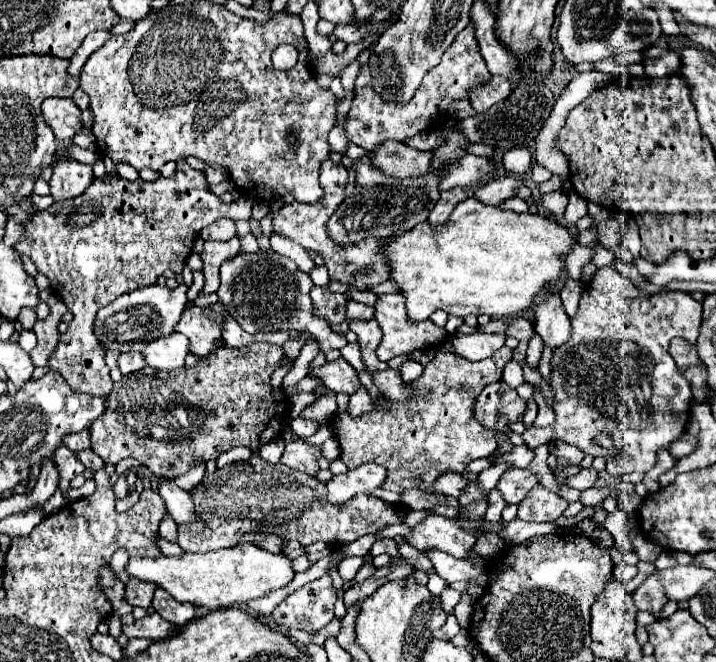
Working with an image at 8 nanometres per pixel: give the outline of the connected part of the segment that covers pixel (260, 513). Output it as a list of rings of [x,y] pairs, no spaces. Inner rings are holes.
[[[260,455],[250,461],[236,461],[210,475],[192,489],[194,509],[204,517],[192,529],[178,527],[176,543],[184,551],[208,551],[220,547],[234,547],[246,533],[274,533],[284,541],[298,541],[312,545],[324,541],[326,545],[344,545],[360,539],[362,535],[376,533],[384,525],[400,523],[408,509],[386,505],[376,497],[354,497],[344,505],[330,505],[326,501],[326,485],[312,475],[288,469],[282,463],[268,463]]]

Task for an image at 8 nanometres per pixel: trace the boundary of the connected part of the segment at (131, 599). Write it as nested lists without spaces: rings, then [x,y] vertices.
[[[130,579],[126,583],[126,599],[132,607],[144,607],[148,609],[152,603],[152,595],[156,591],[156,585],[150,585],[146,581],[138,581],[138,579]]]

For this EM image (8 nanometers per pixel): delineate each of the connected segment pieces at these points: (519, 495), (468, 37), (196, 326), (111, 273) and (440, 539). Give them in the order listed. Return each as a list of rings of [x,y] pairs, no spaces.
[[[512,467],[500,477],[498,491],[506,499],[506,503],[516,503],[518,505],[534,485],[538,485],[536,475],[532,475],[528,469]]]
[[[468,25],[456,39],[454,43],[446,49],[442,63],[438,67],[434,67],[422,81],[422,85],[416,89],[416,95],[412,97],[412,101],[408,101],[406,105],[398,105],[398,103],[386,103],[380,99],[378,93],[374,93],[370,81],[370,69],[368,65],[360,67],[360,75],[356,79],[356,87],[354,87],[354,101],[352,101],[352,109],[348,113],[348,121],[344,125],[346,129],[346,137],[350,143],[362,147],[362,149],[374,149],[376,145],[380,145],[386,139],[398,139],[404,141],[408,137],[414,137],[420,131],[426,131],[434,125],[440,125],[442,119],[446,119],[448,115],[448,105],[458,101],[458,99],[468,99],[468,91],[488,83],[490,79],[490,71],[486,69],[486,63],[480,55],[478,43],[474,39],[474,27]]]
[[[222,303],[208,307],[192,305],[184,309],[184,317],[180,317],[180,321],[176,323],[176,331],[190,339],[192,355],[204,357],[216,347],[216,339],[222,337],[222,313]]]
[[[186,163],[178,165],[178,167],[176,167],[176,173],[174,173],[172,177],[168,177],[168,179],[160,177],[160,179],[156,179],[156,181],[142,181],[142,179],[126,181],[126,179],[120,179],[118,175],[104,175],[102,179],[92,181],[90,189],[86,189],[80,197],[68,199],[68,201],[58,201],[58,203],[52,203],[52,205],[50,205],[48,209],[44,209],[44,211],[36,211],[28,221],[24,221],[24,239],[18,241],[18,243],[14,245],[14,249],[16,249],[20,255],[26,255],[26,257],[32,259],[32,263],[34,263],[36,269],[38,269],[38,273],[42,273],[44,277],[48,277],[54,295],[56,295],[58,299],[62,299],[62,303],[64,303],[64,305],[68,307],[68,311],[74,315],[74,319],[68,323],[66,333],[60,335],[58,345],[56,345],[56,349],[54,349],[52,355],[50,355],[48,367],[50,367],[52,371],[60,373],[60,375],[68,381],[68,385],[70,385],[72,391],[76,391],[76,393],[88,393],[88,395],[94,395],[94,397],[106,397],[106,395],[112,391],[112,385],[114,385],[114,383],[112,383],[112,379],[110,379],[110,369],[106,367],[106,361],[104,361],[104,353],[106,353],[106,351],[104,351],[104,347],[96,341],[96,337],[94,337],[94,333],[92,333],[92,321],[94,321],[94,317],[96,317],[96,311],[98,311],[100,307],[108,305],[110,301],[114,301],[116,297],[120,297],[120,295],[124,295],[124,293],[130,293],[132,289],[146,287],[146,285],[154,285],[156,279],[158,279],[166,269],[172,269],[172,271],[176,271],[176,273],[182,273],[182,269],[184,269],[184,265],[186,265],[186,259],[188,259],[188,255],[192,253],[192,245],[194,245],[194,241],[196,241],[196,235],[198,235],[206,225],[214,223],[214,221],[220,219],[220,217],[228,217],[228,219],[236,219],[236,221],[238,221],[238,219],[250,219],[250,211],[252,211],[252,201],[250,201],[250,199],[244,199],[244,197],[238,199],[238,201],[234,201],[234,203],[222,203],[214,193],[208,191],[208,183],[206,183],[206,179],[204,179],[204,173],[202,173],[202,171],[194,171],[194,169],[192,169],[190,165],[186,165]]]
[[[428,515],[416,527],[412,527],[410,535],[406,535],[404,541],[420,551],[428,547],[444,551],[452,557],[466,557],[470,547],[476,543],[476,537],[460,529],[458,517],[448,519],[440,515]]]

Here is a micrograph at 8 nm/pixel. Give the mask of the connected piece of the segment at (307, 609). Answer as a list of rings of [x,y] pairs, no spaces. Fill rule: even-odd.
[[[330,575],[306,583],[302,589],[284,599],[274,611],[272,619],[278,625],[302,631],[318,631],[334,619],[336,591],[332,589]]]

